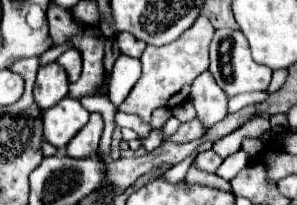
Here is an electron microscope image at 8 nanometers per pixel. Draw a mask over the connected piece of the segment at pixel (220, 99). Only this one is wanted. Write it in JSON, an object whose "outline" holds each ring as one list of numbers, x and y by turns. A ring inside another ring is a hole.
{"outline":[[204,71,194,79,190,101,196,107,198,119,206,129,228,115,228,97,226,93,222,93,210,71]]}

